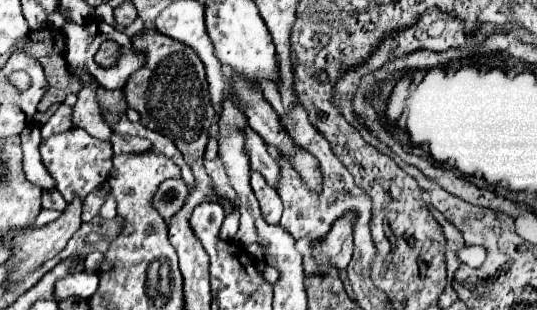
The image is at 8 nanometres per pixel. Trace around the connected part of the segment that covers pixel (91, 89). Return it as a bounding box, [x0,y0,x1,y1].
[71,71,112,140]

